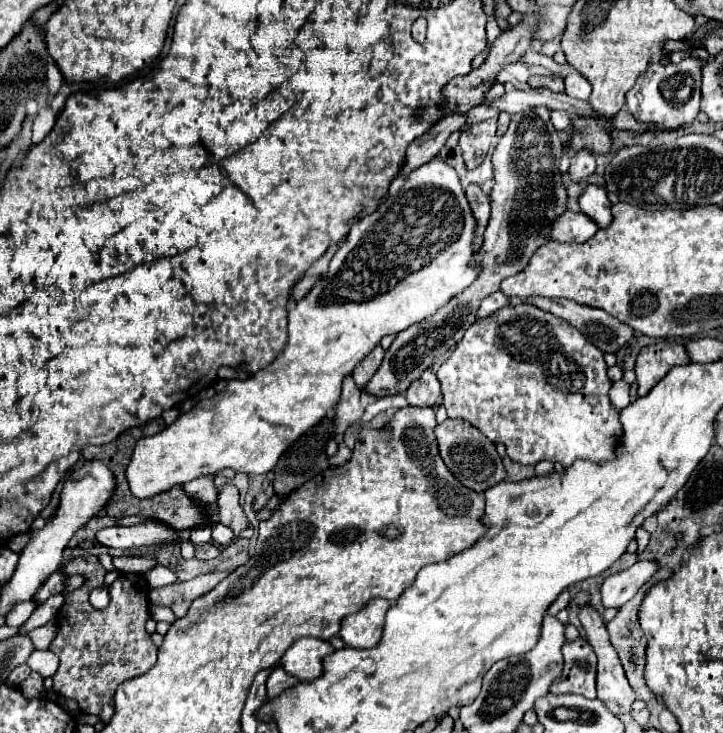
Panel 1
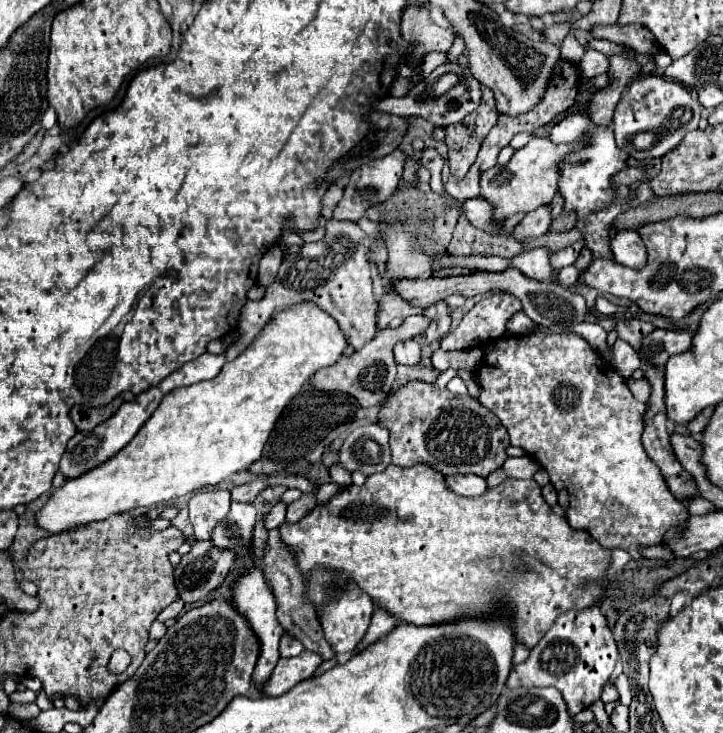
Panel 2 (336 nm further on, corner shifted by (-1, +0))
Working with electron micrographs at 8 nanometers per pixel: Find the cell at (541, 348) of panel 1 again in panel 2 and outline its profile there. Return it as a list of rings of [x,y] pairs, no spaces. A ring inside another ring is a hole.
[[[535,331],[529,335],[511,335],[507,341],[499,341],[497,347],[493,351],[489,351],[489,361],[484,361],[484,365],[478,372],[476,384],[481,391],[479,401],[481,405],[485,405],[487,409],[491,409],[501,423],[505,425],[505,429],[509,431],[511,437],[511,445],[521,447],[527,451],[527,455],[531,455],[551,477],[551,483],[557,489],[559,495],[559,505],[565,511],[567,523],[573,529],[583,529],[589,531],[601,545],[609,547],[609,549],[623,549],[627,551],[635,561],[643,559],[641,549],[643,547],[651,547],[651,545],[659,545],[665,539],[665,533],[673,527],[681,527],[681,523],[685,523],[689,519],[687,507],[677,501],[673,497],[673,493],[669,491],[661,471],[657,469],[657,465],[653,465],[653,461],[647,457],[643,445],[641,445],[641,433],[643,433],[643,413],[647,411],[647,405],[637,401],[629,387],[627,387],[627,379],[621,377],[597,351],[593,353],[593,349],[589,347],[589,343],[577,335],[577,333],[543,333],[543,331]]]

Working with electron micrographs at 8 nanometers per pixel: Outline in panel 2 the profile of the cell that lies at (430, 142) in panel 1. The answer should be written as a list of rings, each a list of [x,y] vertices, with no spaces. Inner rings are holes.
[[[395,149],[385,157],[369,161],[367,165],[361,167],[361,171],[359,169],[353,171],[349,177],[349,183],[343,189],[343,199],[337,203],[337,207],[333,211],[333,217],[343,219],[343,221],[359,221],[369,207],[387,201],[397,191],[397,185],[403,175],[403,167],[405,167],[405,153]]]

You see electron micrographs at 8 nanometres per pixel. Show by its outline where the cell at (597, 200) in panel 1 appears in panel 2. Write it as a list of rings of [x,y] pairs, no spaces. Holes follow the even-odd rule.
[[[637,231],[615,233],[611,237],[611,249],[613,249],[615,261],[619,265],[627,265],[631,269],[643,269],[645,267],[647,249],[645,249]]]

